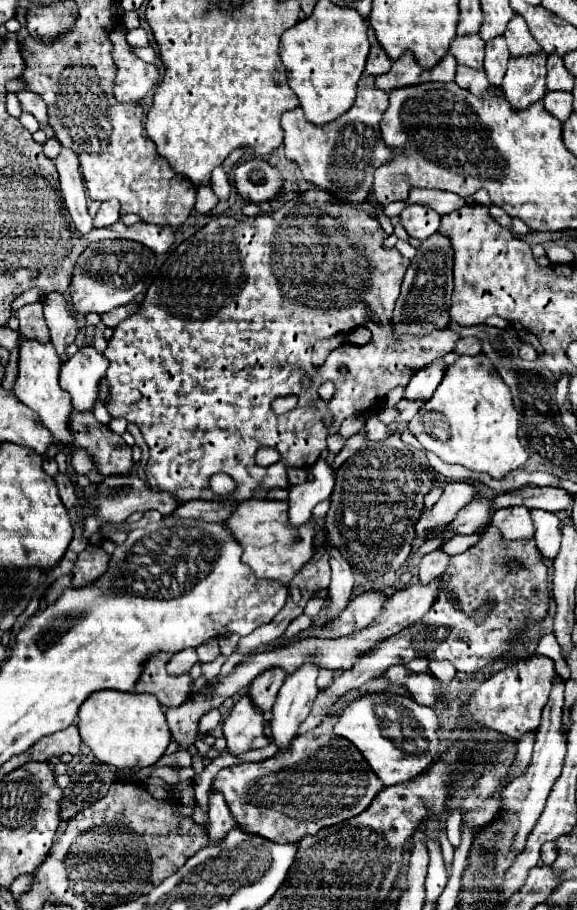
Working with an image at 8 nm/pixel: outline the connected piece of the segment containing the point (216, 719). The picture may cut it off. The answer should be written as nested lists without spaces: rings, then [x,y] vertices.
[[[212,709],[210,713],[206,713],[204,717],[202,717],[202,721],[200,721],[200,733],[208,733],[208,731],[212,731],[218,723],[220,723],[220,711],[218,709]]]

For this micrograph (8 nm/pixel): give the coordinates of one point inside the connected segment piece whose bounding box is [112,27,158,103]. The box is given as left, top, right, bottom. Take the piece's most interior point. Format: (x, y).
(132, 84)

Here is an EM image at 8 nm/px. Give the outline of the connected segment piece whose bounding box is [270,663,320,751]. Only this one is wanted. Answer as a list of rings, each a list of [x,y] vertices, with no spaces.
[[[306,663],[296,673],[286,677],[282,689],[278,691],[276,703],[272,707],[272,719],[270,719],[272,739],[278,751],[282,749],[288,751],[290,743],[298,737],[298,727],[308,717],[314,697],[320,691],[316,687],[318,673],[320,673],[318,667]]]

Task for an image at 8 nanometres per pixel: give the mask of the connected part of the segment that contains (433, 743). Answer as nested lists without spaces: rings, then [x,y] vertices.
[[[366,691],[342,707],[342,719],[334,725],[334,733],[354,743],[378,779],[390,787],[418,777],[432,765],[440,743],[440,719],[432,707],[422,707],[410,697],[386,691]]]

